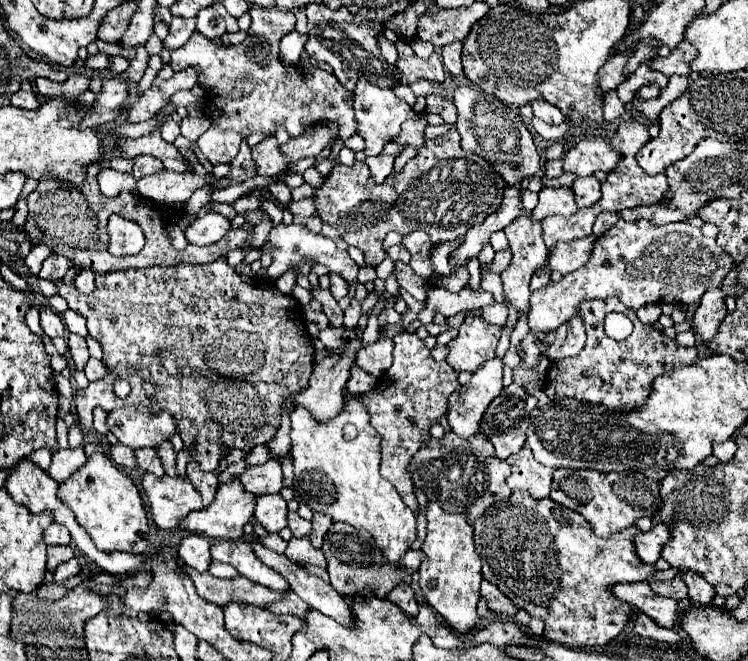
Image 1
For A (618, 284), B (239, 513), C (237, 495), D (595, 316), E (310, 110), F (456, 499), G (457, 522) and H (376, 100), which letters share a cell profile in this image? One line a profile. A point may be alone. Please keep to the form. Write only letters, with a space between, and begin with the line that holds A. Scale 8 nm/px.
A
B C
D
E
F
G
H

